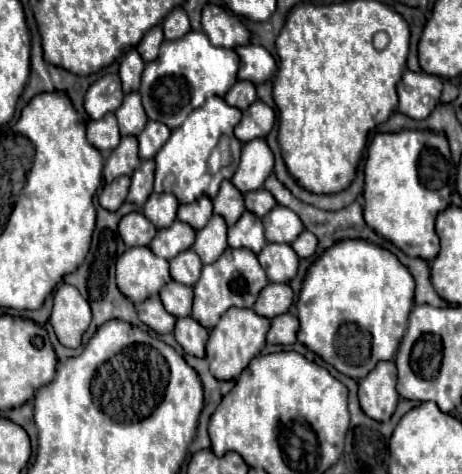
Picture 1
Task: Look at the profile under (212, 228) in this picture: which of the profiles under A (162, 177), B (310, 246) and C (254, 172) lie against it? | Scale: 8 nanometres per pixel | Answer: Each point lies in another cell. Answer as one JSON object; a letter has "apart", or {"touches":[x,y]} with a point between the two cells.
{"A":"apart","B":"apart","C":"apart"}

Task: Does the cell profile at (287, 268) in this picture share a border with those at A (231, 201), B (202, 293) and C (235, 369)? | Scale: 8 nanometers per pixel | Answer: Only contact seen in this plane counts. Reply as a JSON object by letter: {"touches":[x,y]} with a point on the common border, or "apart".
{"A":"apart","B":{"touches":[262,268]},"C":"apart"}

